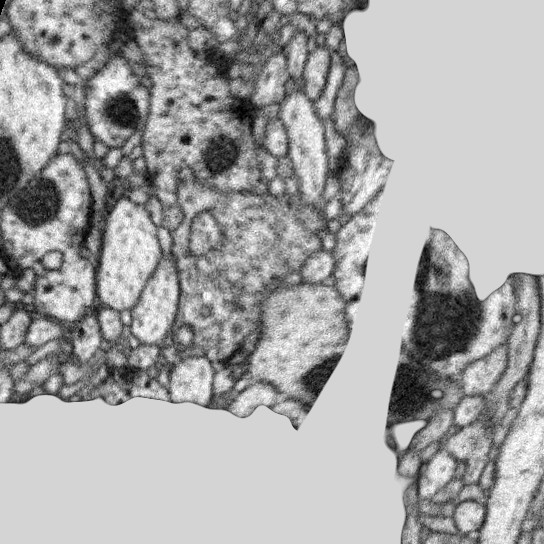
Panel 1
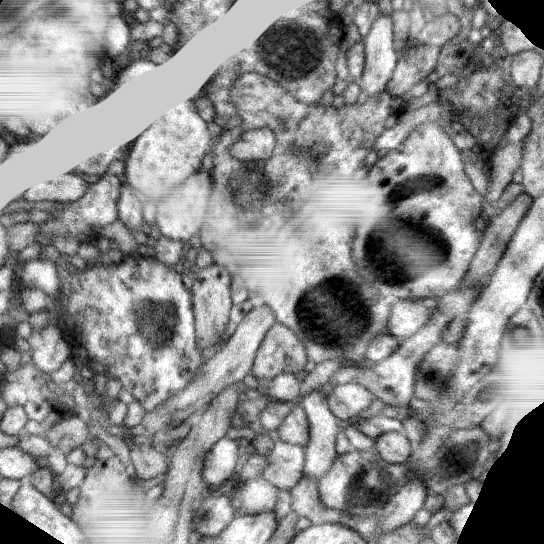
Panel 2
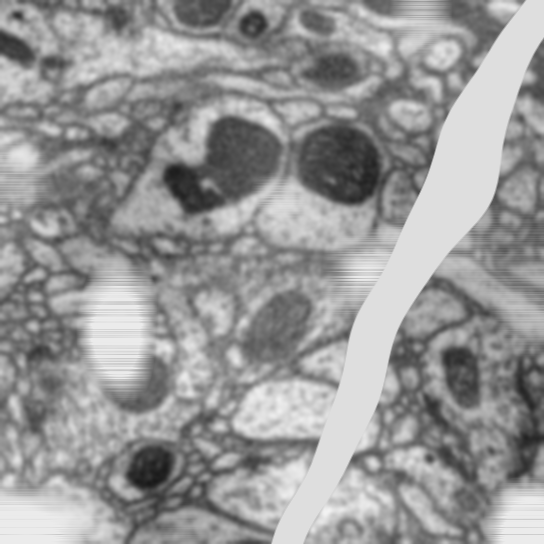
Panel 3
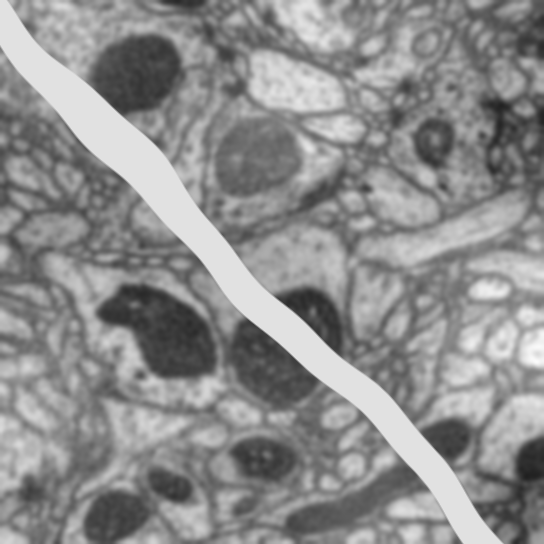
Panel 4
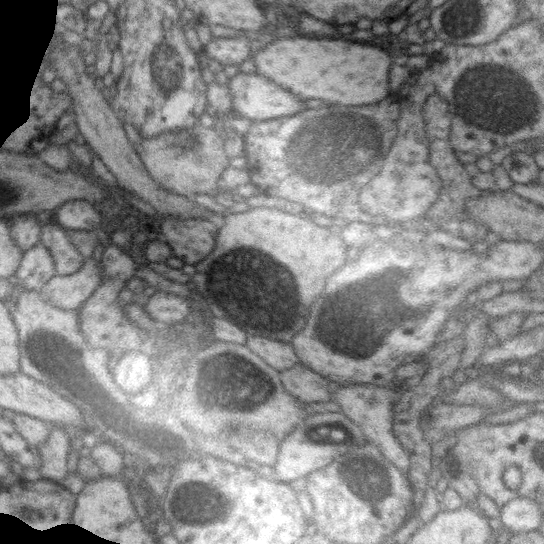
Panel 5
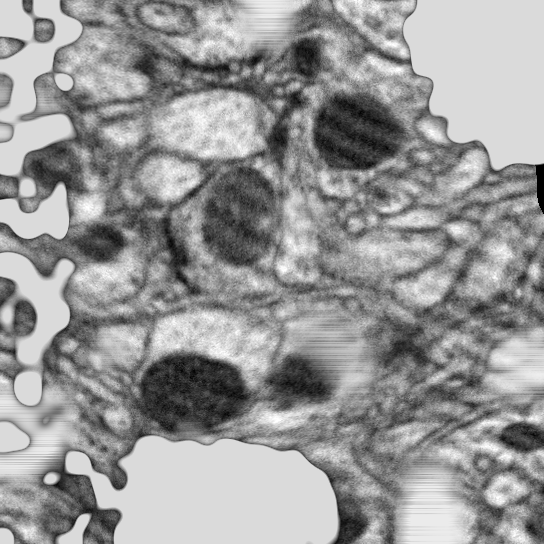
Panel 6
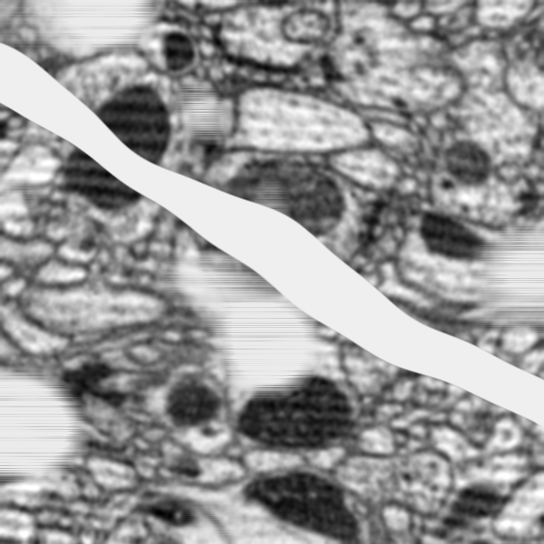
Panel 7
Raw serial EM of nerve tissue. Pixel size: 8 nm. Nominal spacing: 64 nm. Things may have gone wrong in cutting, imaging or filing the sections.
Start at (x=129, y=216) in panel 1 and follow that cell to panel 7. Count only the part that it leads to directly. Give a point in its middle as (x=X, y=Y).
(x=276, y=120)

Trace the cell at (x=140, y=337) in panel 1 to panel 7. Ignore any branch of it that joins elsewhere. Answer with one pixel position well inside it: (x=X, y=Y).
(x=368, y=169)

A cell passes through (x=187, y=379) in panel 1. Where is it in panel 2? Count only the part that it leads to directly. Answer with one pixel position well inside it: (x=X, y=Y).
(x=212, y=292)

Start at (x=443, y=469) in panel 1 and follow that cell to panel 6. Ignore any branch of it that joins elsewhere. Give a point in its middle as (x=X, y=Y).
(x=118, y=418)

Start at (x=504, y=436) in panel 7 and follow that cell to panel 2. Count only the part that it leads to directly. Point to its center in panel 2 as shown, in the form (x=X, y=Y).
(x=257, y=494)

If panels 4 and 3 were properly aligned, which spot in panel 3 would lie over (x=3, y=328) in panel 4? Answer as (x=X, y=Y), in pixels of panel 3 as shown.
(x=70, y=150)

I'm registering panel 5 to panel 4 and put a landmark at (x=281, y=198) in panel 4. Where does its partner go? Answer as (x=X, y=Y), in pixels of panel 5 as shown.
(x=293, y=185)

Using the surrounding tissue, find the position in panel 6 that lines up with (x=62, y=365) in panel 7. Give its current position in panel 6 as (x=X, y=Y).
(x=414, y=316)

